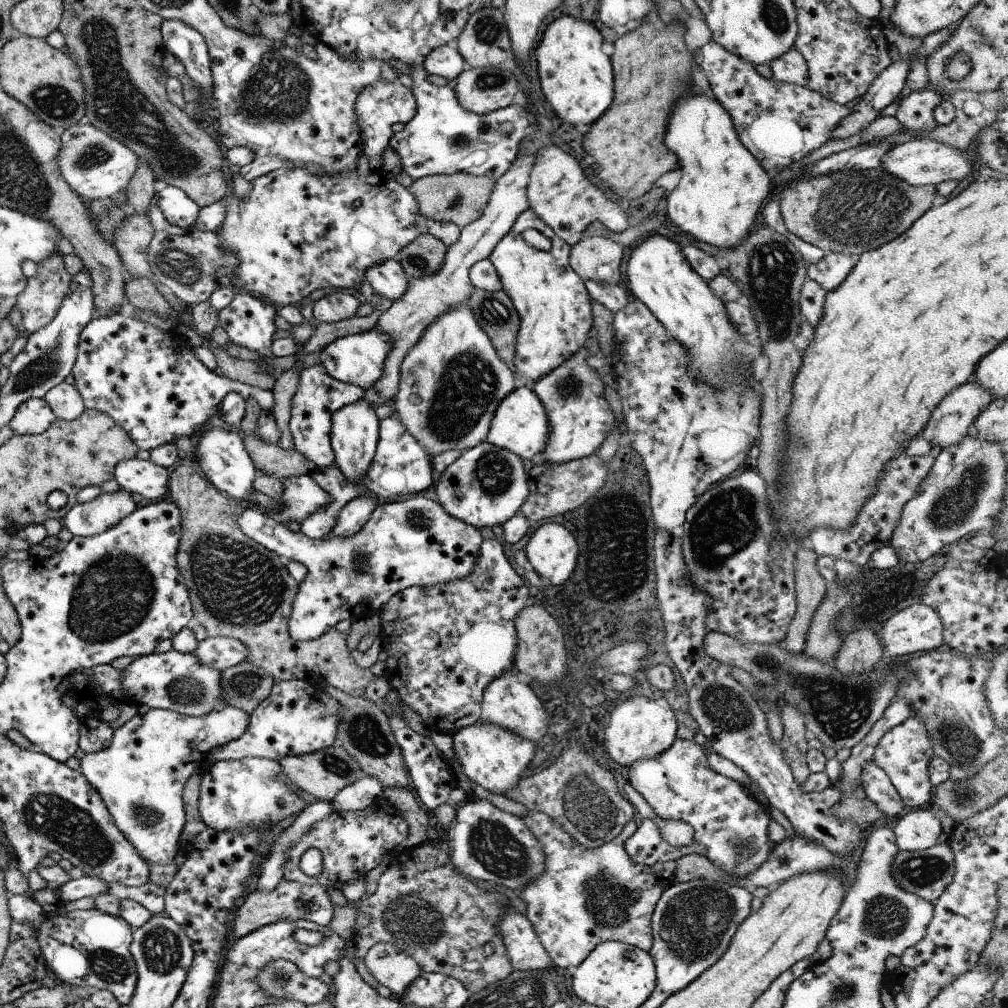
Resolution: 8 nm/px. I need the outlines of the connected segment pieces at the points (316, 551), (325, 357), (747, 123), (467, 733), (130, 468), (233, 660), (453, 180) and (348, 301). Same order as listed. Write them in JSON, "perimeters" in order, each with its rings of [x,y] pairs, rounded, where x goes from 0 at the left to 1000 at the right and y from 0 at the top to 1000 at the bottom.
{"perimeters":[[[[423,488],[410,491],[405,496],[375,500],[361,522],[343,534],[326,531],[310,536],[300,529],[288,528],[285,521],[250,504],[242,505],[234,514],[236,524],[244,532],[283,557],[300,558],[306,565],[296,579],[287,615],[287,628],[293,636],[313,635],[339,615],[365,613],[375,608],[389,589],[405,581],[440,579],[468,569],[478,542],[476,526],[444,510]]],[[[369,325],[361,327],[359,331],[349,331],[331,337],[323,345],[319,345],[313,355],[326,368],[329,375],[365,387],[381,373],[381,357],[385,355],[387,347],[389,347],[389,335]]],[[[707,39],[694,52],[694,67],[700,71],[710,99],[722,109],[734,141],[765,174],[819,143],[829,125],[845,111],[843,104],[835,105],[800,85],[755,75],[748,63],[722,52]]],[[[473,716],[466,720],[454,724],[449,729],[450,746],[452,746],[452,754],[458,761],[460,768],[476,778],[480,784],[492,788],[492,790],[500,790],[504,784],[512,782],[514,776],[521,770],[520,766],[526,760],[526,754],[530,752],[532,746],[531,737],[510,728],[508,724],[500,724],[488,716]]],[[[133,453],[118,458],[114,462],[113,472],[119,485],[155,498],[167,491],[168,468],[168,465],[151,457]]],[[[205,632],[195,639],[192,649],[198,653],[198,657],[202,657],[202,661],[221,666],[244,655],[246,641],[233,633]]],[[[453,171],[416,178],[414,182],[407,185],[406,188],[412,194],[419,214],[433,219],[448,220],[458,227],[464,221],[470,220],[472,216],[476,216],[486,192],[488,192],[490,183],[491,178],[483,175],[477,176]]],[[[329,290],[312,299],[311,315],[317,320],[333,320],[351,314],[357,302],[345,290]]]]}

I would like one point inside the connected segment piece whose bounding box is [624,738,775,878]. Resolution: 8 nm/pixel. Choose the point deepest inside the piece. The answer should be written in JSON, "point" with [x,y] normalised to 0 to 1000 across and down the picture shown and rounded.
{"point":[674,778]}

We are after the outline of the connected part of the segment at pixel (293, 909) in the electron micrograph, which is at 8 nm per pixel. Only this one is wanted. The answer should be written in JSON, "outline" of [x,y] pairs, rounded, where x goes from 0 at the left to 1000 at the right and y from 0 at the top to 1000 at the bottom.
{"outline":[[[278,873],[276,879],[267,885],[256,883],[253,875],[243,885],[242,894],[236,901],[232,911],[232,918],[226,925],[226,938],[228,938],[238,931],[256,923],[259,919],[280,915],[280,913],[305,913],[320,920],[325,920],[331,911],[331,899],[323,885],[322,879],[304,879],[295,875],[282,875]]]}

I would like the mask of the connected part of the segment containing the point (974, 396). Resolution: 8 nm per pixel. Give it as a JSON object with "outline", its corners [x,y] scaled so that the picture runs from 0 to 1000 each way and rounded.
{"outline":[[[960,379],[944,387],[925,408],[914,428],[925,442],[935,445],[954,438],[966,415],[985,398],[980,387],[968,379]]]}

